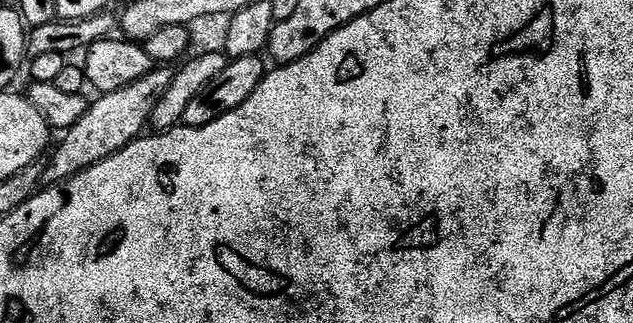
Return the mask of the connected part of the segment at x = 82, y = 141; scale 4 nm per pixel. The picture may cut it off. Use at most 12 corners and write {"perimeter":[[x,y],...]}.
{"perimeter":[[155,69],[87,106],[44,167],[65,184],[147,130],[170,88]]}

